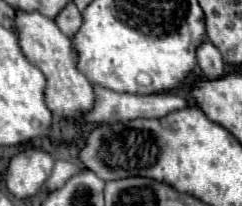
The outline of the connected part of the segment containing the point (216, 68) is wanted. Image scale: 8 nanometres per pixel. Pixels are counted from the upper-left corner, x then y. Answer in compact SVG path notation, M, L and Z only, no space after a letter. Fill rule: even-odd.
M203 39L203 43L197 47L197 63L201 67L201 73L207 79L215 79L225 73L223 57L221 57L219 49L209 39Z

